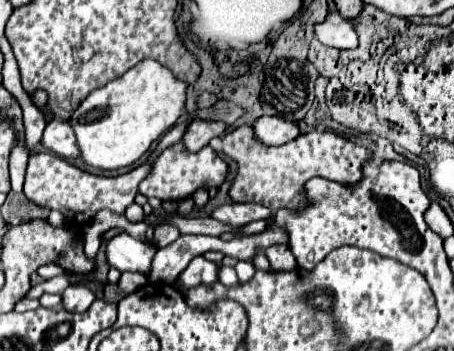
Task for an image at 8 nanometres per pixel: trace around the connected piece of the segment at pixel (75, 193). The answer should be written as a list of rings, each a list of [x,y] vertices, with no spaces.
[[[180,123],[172,127],[156,145],[156,149],[150,153],[150,157],[138,165],[136,169],[118,175],[118,177],[96,177],[90,173],[80,171],[78,167],[70,165],[62,157],[56,157],[54,153],[34,153],[28,159],[28,169],[26,169],[26,181],[24,181],[24,195],[46,209],[56,209],[60,211],[68,223],[72,225],[86,225],[88,221],[94,219],[94,215],[100,209],[108,209],[112,213],[124,214],[124,209],[134,203],[138,185],[148,177],[148,171],[152,169],[152,163],[158,159],[158,155],[168,149],[170,145],[178,143],[186,131],[186,123]]]

